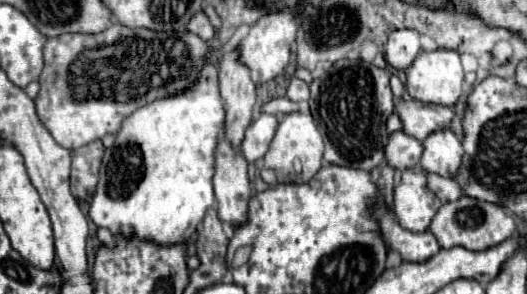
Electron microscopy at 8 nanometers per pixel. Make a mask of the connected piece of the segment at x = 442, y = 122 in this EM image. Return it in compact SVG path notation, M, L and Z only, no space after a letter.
M403 101L397 103L395 109L403 121L403 131L419 141L425 141L439 129L449 129L455 117L453 109L449 107L429 105L421 101Z

